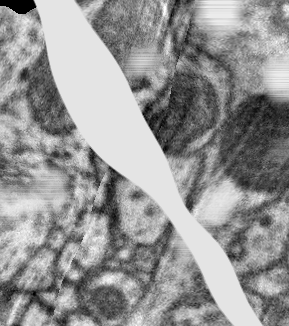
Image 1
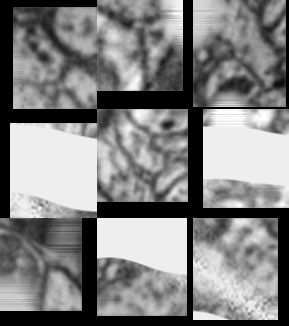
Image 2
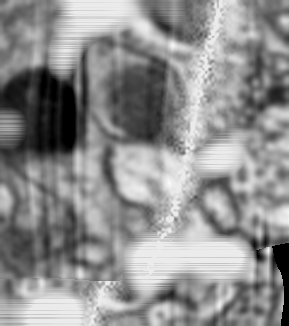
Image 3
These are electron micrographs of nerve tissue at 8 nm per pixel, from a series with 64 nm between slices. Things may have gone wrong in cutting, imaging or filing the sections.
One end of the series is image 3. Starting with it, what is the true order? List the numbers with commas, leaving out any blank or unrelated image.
3, 2, 1

